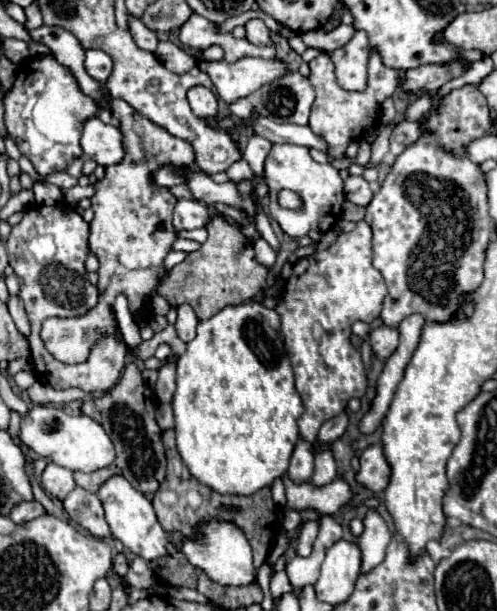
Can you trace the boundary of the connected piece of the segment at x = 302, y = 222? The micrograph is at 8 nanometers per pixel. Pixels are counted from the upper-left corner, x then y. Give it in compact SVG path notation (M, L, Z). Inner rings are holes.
M274 144L264 162L264 180L270 190L268 192L270 214L288 236L300 238L300 236L306 236L310 230L318 230L324 234L334 224L338 224L340 214L342 214L342 204L344 204L342 178L340 178L338 170L332 168L330 164L314 162L308 148L294 146L294 144ZM284 188L294 190L302 196L302 202L304 202L302 210L284 210L278 206L276 198L278 198L278 192Z

